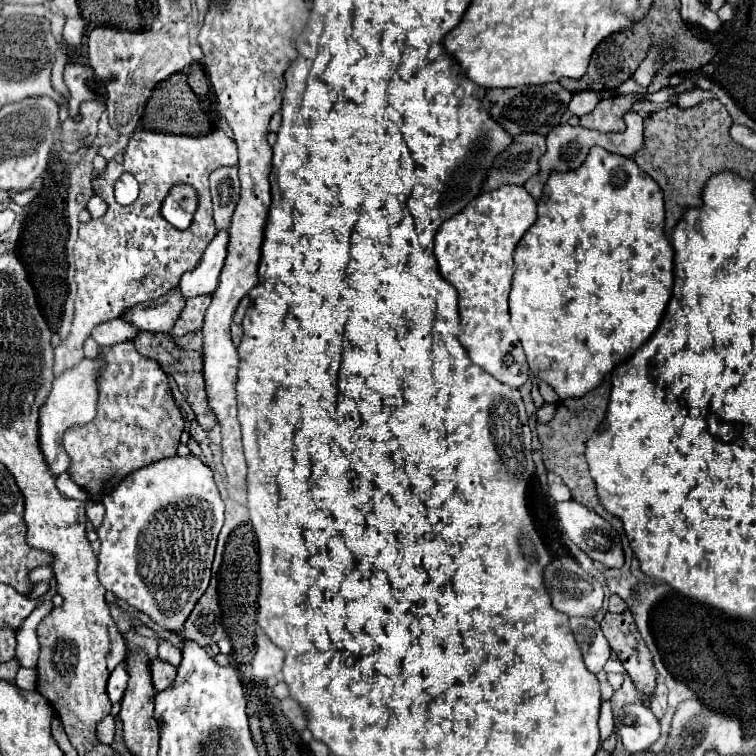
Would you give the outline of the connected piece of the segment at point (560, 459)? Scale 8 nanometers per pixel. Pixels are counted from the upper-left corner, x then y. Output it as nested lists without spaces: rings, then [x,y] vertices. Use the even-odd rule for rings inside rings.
[[[606,378],[596,390],[592,390],[584,398],[568,398],[568,400],[562,400],[558,404],[556,414],[554,414],[554,420],[550,424],[538,424],[538,438],[542,442],[546,470],[558,474],[568,484],[568,488],[572,492],[572,498],[576,502],[588,506],[590,510],[594,510],[596,514],[600,514],[604,520],[608,520],[614,530],[622,532],[622,522],[616,516],[608,514],[608,510],[600,504],[598,494],[596,494],[596,484],[594,484],[594,480],[592,480],[592,476],[588,472],[588,464],[584,460],[586,440],[592,436],[592,432],[600,426],[600,422],[606,416],[604,412],[606,412],[608,396],[610,396],[610,380]]]

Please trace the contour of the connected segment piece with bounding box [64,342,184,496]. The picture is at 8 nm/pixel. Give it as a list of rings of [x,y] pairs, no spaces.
[[[122,342],[110,348],[102,348],[100,352],[106,356],[106,368],[98,380],[100,386],[98,414],[90,424],[82,428],[70,428],[64,434],[64,448],[72,458],[70,476],[80,488],[84,488],[92,496],[104,496],[112,492],[120,484],[120,480],[126,478],[130,472],[144,468],[150,462],[174,456],[180,444],[180,434],[184,430],[182,414],[176,408],[174,398],[170,394],[168,376],[164,376],[164,372],[158,368],[154,360],[140,356],[132,342]]]

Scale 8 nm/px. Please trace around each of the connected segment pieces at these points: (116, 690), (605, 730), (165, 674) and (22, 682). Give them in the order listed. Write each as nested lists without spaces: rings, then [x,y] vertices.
[[[120,664],[108,678],[108,686],[106,686],[106,692],[108,692],[108,698],[112,704],[120,702],[122,696],[124,696],[124,690],[126,690],[126,684],[128,684],[128,672],[124,670],[124,664]]]
[[[604,700],[602,710],[600,710],[600,742],[604,742],[612,732],[614,732],[612,706],[610,706],[610,700]]]
[[[156,658],[150,668],[152,668],[152,682],[154,682],[156,692],[166,690],[174,682],[174,678],[176,678],[176,666],[172,666],[172,664],[164,662],[164,660]]]
[[[20,668],[14,682],[22,690],[34,690],[34,686],[36,686],[36,670],[34,668]]]

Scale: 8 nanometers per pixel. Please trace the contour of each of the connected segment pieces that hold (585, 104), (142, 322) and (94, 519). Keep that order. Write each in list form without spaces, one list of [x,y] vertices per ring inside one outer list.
[[[590,90],[576,92],[572,96],[572,102],[570,102],[570,112],[576,114],[576,116],[584,116],[584,114],[592,112],[598,102],[600,102],[600,94],[598,92],[590,92]]]
[[[174,288],[168,296],[160,296],[160,300],[152,300],[148,304],[136,304],[136,308],[130,308],[124,312],[124,318],[138,326],[140,330],[148,332],[170,332],[184,310],[184,296],[178,288]]]
[[[88,500],[86,502],[86,516],[92,526],[98,528],[104,518],[104,504],[100,500]]]

